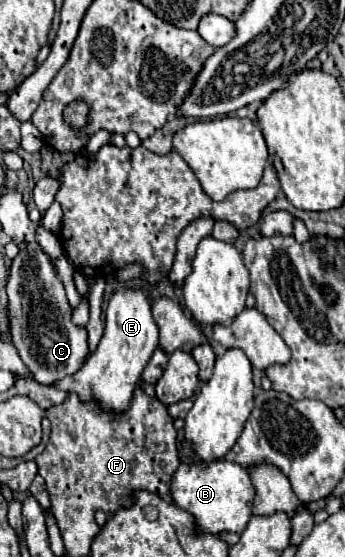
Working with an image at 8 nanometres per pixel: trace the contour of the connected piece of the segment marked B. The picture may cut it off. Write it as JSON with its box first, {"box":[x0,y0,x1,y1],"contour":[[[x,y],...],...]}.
{"box":[172,458,254,534],"contour":[[[224,458],[208,466],[200,466],[198,462],[184,462],[172,478],[172,498],[176,506],[180,506],[196,518],[196,524],[202,532],[240,534],[252,516],[254,484],[246,468]]]}

